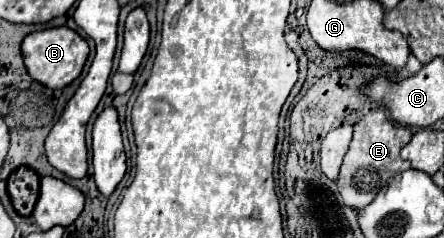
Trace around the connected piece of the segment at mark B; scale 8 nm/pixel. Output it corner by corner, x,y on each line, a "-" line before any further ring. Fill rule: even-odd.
53,27
53,29
29,33
23,39
21,51
23,51
25,67
35,81
43,83
49,89
63,89
81,75
83,65
89,55
89,45
77,31
69,27

